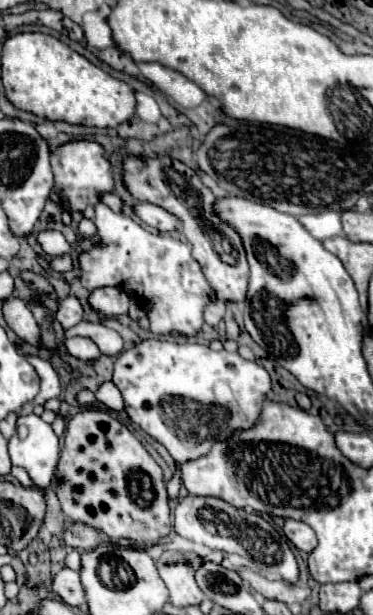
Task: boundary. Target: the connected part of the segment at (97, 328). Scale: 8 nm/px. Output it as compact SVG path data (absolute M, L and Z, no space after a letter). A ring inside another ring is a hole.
M81 321L79 325L75 325L73 329L65 331L67 337L73 335L83 335L93 339L103 355L119 355L125 349L125 341L121 339L121 335L109 327L105 327L103 323L89 323L89 321Z

